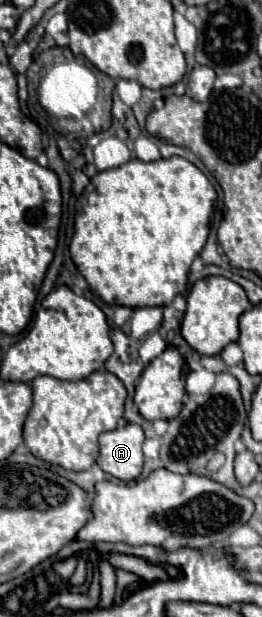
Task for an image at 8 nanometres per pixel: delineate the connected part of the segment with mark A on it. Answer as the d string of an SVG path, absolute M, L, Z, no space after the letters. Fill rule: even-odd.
M126 423L114 431L102 433L98 441L100 441L98 465L102 467L102 471L122 481L132 481L140 475L144 465L142 457L144 431L140 425Z

